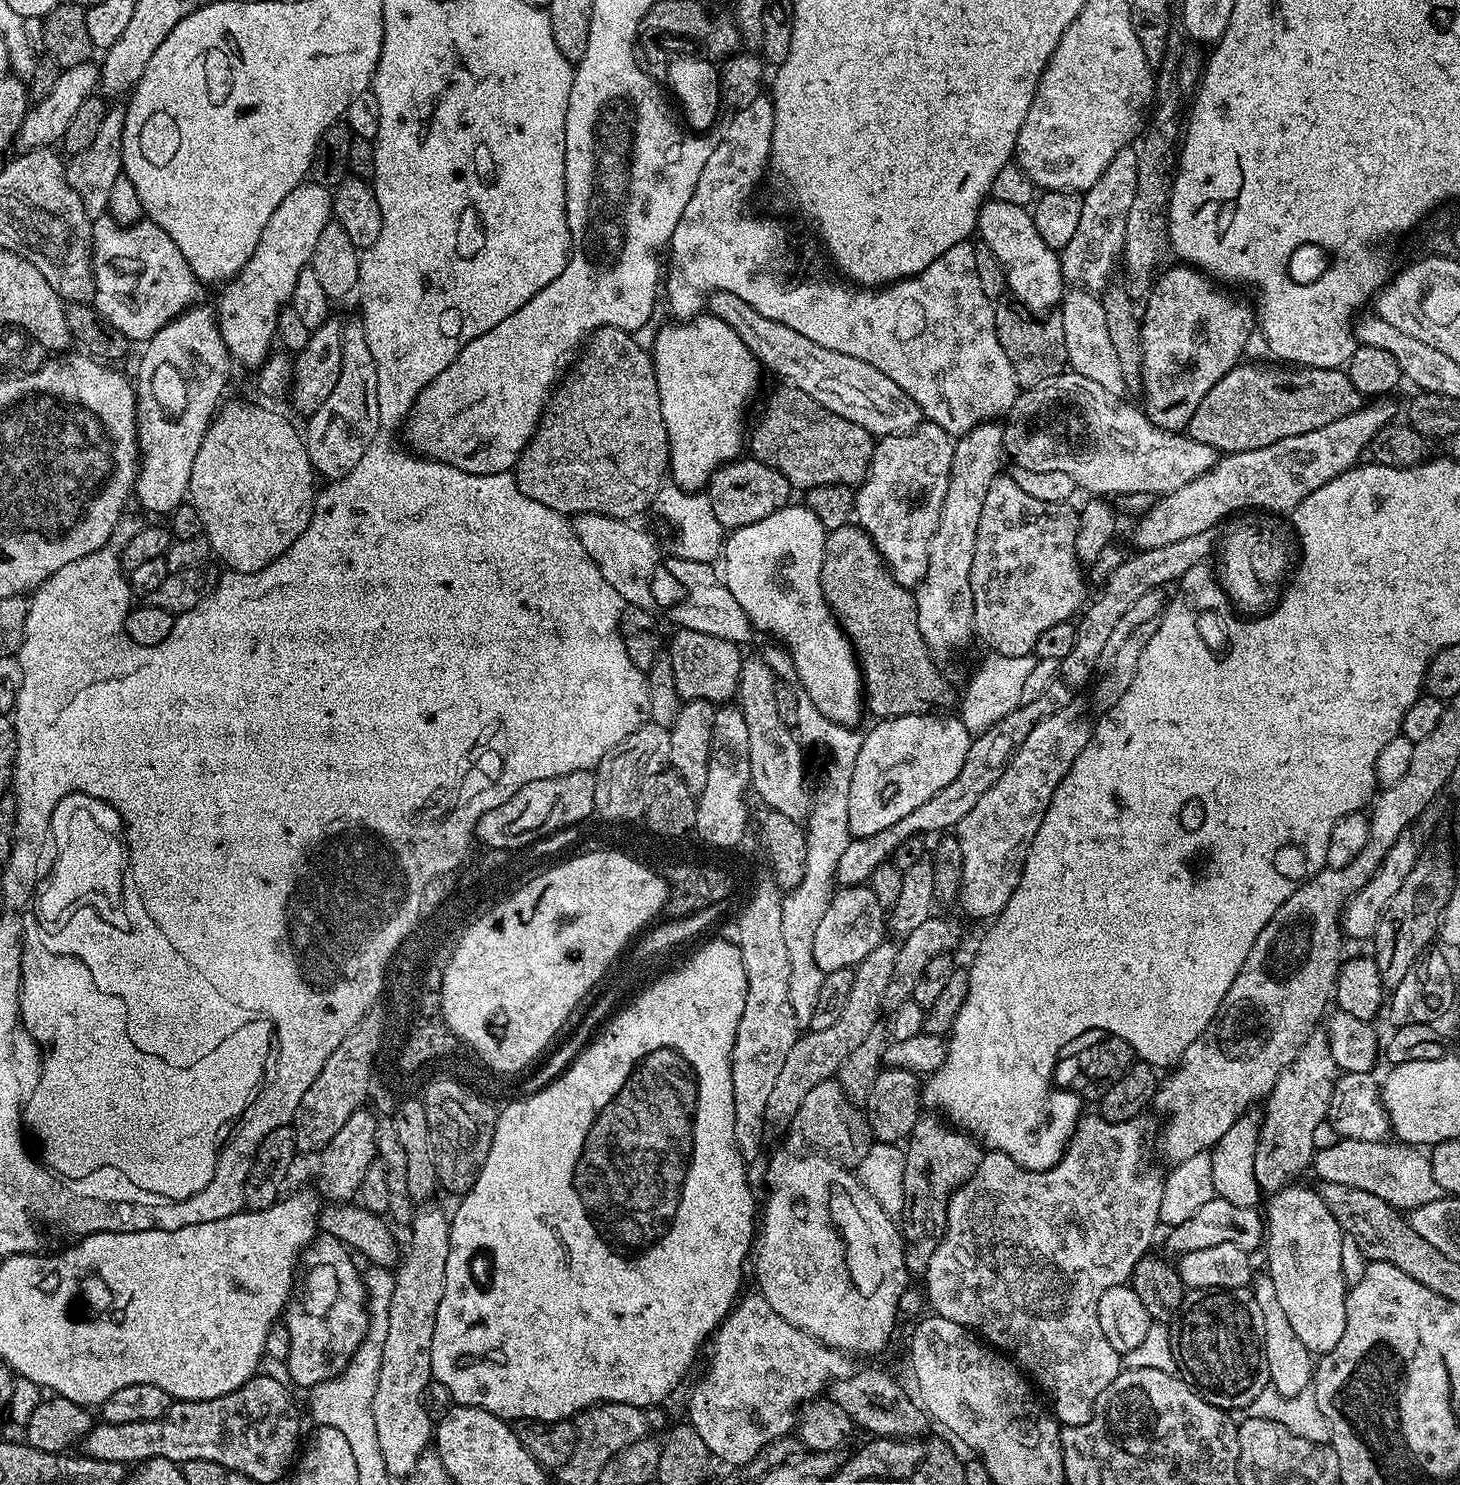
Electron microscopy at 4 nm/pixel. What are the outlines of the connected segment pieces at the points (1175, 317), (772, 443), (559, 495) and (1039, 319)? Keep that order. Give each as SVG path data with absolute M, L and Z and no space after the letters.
M1183 262L1173 265L1155 277L1139 317L1142 411L1154 426L1180 434L1194 418L1198 402L1243 357L1240 355L1248 344L1248 335L1254 332L1254 308L1251 303L1232 300L1228 293L1231 291L1222 290L1217 281L1199 268Z
M784 382L780 386L769 396L760 421L753 428L751 425L751 455L779 470L796 490L827 484L863 484L877 446L874 436L862 426L826 410L792 384Z
M606 326L592 333L586 347L579 353L578 359L571 365L567 375L563 377L559 387L553 391L545 407L544 415L540 417L540 424L532 436L532 441L524 448L519 462L516 463L514 469L516 485L519 486L522 494L526 494L526 498L534 498L534 502L542 502L542 506L550 506L550 510L561 512L565 518L575 518L584 512L589 512L619 520L632 520L639 512L646 511L648 507L651 509L657 503L660 487L665 483L666 473L669 471L668 431L666 430L666 422L662 422L662 402L660 401L660 391L656 381L656 371L652 365L652 357L649 351L638 346L633 333L614 326Z
M1001 303L996 308L996 333L1010 366L1014 366L1017 385L1021 389L1032 388L1050 378L1060 376L1068 368L1066 354L1066 330L1062 330L1059 314L1037 314L1019 303Z

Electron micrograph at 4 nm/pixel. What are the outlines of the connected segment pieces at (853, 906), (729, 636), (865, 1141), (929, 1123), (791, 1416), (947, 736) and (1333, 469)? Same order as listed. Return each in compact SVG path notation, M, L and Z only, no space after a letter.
M856 885L841 887L833 893L829 900L826 914L819 920L818 928L814 934L814 954L815 962L826 974L836 969L852 968L858 966L875 946L881 944L886 938L887 913L876 898L874 892L867 885Z
M682 557L670 560L669 574L688 591L688 597L681 604L676 604L672 608L672 616L676 619L675 627L710 634L715 638L729 640L739 646L746 645L745 643L751 638L752 632L754 633L754 625L746 614L746 610L742 610L742 606L738 606L734 594L730 594L721 573L706 561L688 561Z
M839 1079L823 1080L802 1098L794 1117L796 1132L808 1144L817 1144L823 1155L833 1159L837 1164L849 1170L856 1170L862 1158L869 1153L872 1144L872 1131L868 1117L858 1109L857 1101L845 1092Z
M924 1114L914 1126L903 1151L905 1156L905 1204L902 1213L904 1266L913 1277L920 1278L928 1269L930 1257L944 1236L948 1197L953 1196L976 1173L985 1149L973 1136L960 1131L955 1126L950 1126L947 1119L936 1114Z
M759 1294L745 1295L720 1323L710 1340L712 1353L704 1377L688 1396L687 1423L698 1430L698 1438L706 1442L709 1453L724 1464L745 1466L754 1460L762 1446L775 1439L787 1437L795 1429L801 1404L807 1404L821 1395L833 1380L851 1376L854 1365L838 1348L828 1348L818 1338L796 1328L786 1318L774 1314L774 1306Z
M927 712L885 717L877 721L871 731L865 733L862 749L855 759L850 786L845 793L845 821L851 837L868 837L889 829L958 776L974 738L957 715L952 714L949 719L938 716L941 715Z
M1380 398L1346 414L1346 418L1338 418L1338 422L1330 422L1330 426L1310 430L1310 434L1294 434L1290 438L1282 438L1282 442L1274 442L1258 450L1221 455L1209 472L1194 478L1186 486L1169 492L1167 496L1159 497L1148 511L1137 519L1140 521L1136 524L1135 547L1143 550L1154 546L1170 546L1170 542L1179 542L1182 538L1202 534L1202 530L1213 530L1217 527L1216 524L1223 525L1229 518L1245 510L1273 514L1291 513L1292 509L1302 502L1302 498L1314 494L1318 486L1326 486L1326 482L1338 478L1338 474L1342 474L1347 468L1355 468L1359 464L1359 454L1371 445L1374 434L1378 434L1382 426L1393 423L1396 419L1396 404L1392 398Z

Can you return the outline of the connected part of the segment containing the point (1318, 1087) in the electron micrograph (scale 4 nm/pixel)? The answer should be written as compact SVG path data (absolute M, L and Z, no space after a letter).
M1317 1030L1302 1050L1298 1050L1292 1065L1278 1078L1262 1108L1263 1124L1254 1155L1254 1176L1265 1193L1271 1194L1291 1185L1297 1179L1295 1176L1307 1164L1309 1167L1313 1163L1318 1148L1316 1131L1328 1119L1328 1103L1341 1075L1334 1054L1330 1054L1327 1035Z

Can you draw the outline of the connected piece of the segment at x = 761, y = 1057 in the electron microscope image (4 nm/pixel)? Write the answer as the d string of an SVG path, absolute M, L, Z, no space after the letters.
M750 993L746 994L746 1006L736 1031L736 1045L732 1051L732 1085L734 1086L734 1138L740 1157L752 1162L760 1156L760 1147L764 1144L766 1129L766 1106L770 1094L774 1094L774 1082L782 1074L786 1054L794 1046L798 1035L798 1025L794 1018L794 1006L790 1006L790 994L782 1000L762 1000L752 1004Z

